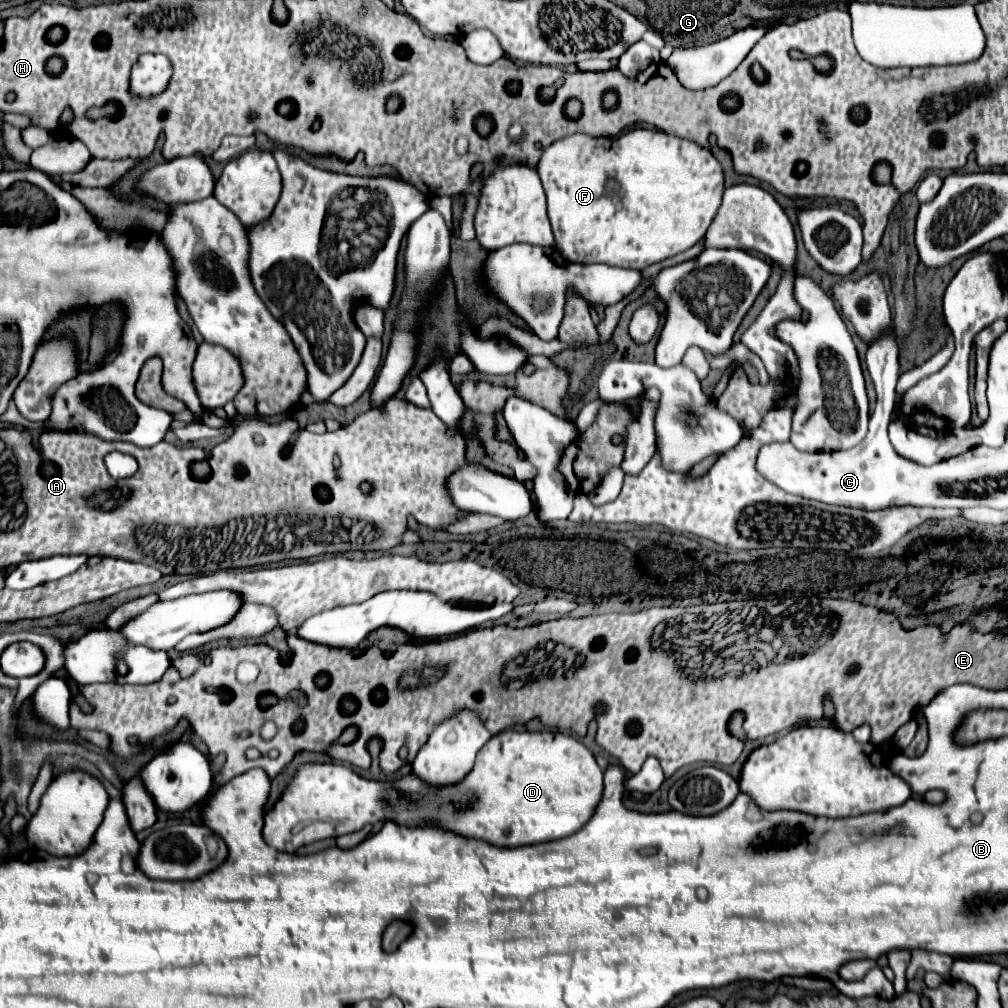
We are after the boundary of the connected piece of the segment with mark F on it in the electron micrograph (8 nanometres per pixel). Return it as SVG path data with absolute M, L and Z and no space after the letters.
M644 128L616 138L566 136L546 148L538 164L538 176L548 198L548 218L556 236L556 248L564 258L568 262L602 262L632 270L644 270L700 242L716 216L724 192L722 166L710 150L692 140Z

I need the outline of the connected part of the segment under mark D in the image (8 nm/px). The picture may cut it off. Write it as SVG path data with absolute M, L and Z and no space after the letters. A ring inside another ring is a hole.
M504 730L498 736L492 736L484 748L478 752L472 772L464 782L430 794L420 780L412 774L398 782L398 788L390 782L372 782L364 780L352 770L334 764L310 764L304 766L288 784L282 798L264 818L264 840L280 852L296 852L300 846L324 840L330 836L342 836L364 828L366 824L376 824L378 820L396 820L400 824L420 824L434 820L444 828L466 836L480 838L498 846L526 846L536 842L550 842L566 838L578 832L588 818L592 816L596 804L603 793L603 770L596 764L592 752L572 736L558 732L512 732ZM302 824L300 832L292 832L294 826Z

